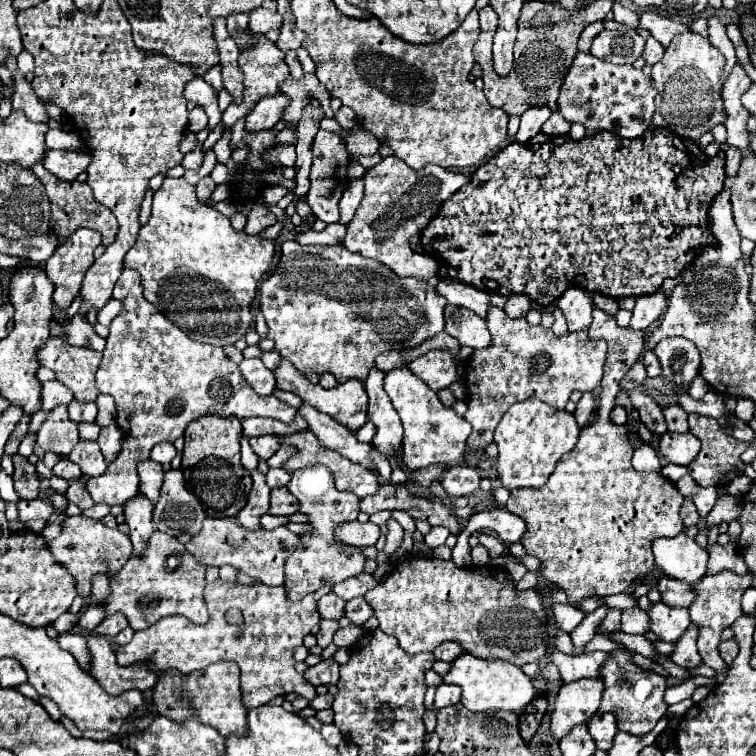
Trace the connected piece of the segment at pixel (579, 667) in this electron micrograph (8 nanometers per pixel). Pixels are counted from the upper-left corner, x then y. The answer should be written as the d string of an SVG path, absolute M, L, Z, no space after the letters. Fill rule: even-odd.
M553 652L553 664L559 668L563 682L573 682L579 678L597 678L601 664L605 664L607 652L589 652L579 656L565 656L563 652Z

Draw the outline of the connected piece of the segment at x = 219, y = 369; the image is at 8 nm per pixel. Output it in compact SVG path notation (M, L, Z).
M123 270L113 298L123 302L123 310L111 322L103 360L95 374L97 388L111 394L117 404L117 424L125 432L123 450L117 460L101 474L87 482L95 504L125 504L139 490L137 462L149 460L151 448L159 442L175 442L183 436L187 424L205 414L217 416L269 416L285 424L295 422L297 410L275 396L259 396L245 382L239 366L229 362L223 348L189 340L189 336L171 324L143 296L141 278L133 270Z

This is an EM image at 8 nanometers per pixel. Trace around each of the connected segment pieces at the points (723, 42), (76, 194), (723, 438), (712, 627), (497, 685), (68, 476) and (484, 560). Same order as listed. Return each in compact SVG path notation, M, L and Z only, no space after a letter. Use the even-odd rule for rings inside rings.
M711 16L711 18L707 20L707 24L709 24L709 38L707 38L707 40L709 40L709 42L725 56L725 60L727 60L725 72L723 72L723 78L727 78L729 72L731 72L731 68L733 68L735 62L737 62L735 48L733 48L731 40L729 40L727 34L725 34L725 24L723 24L717 16Z
M37 164L37 168L31 168L35 172L35 176L43 182L45 190L47 190L47 196L49 196L49 204L51 204L51 232L57 234L57 236L71 236L77 228L91 228L91 230L97 230L101 236L103 236L103 244L111 244L115 240L115 234L117 234L117 218L113 216L113 212L109 208L105 208L103 204L99 204L95 198L93 198L93 190L89 188L89 184L85 182L65 182L65 180L57 180L57 176L49 174L45 170L43 164Z
M689 414L689 432L701 440L701 450L697 454L697 458L687 466L691 478L699 484L699 486L717 486L723 488L727 486L735 476L743 474L743 462L741 462L741 454L747 450L747 442L739 442L733 436L729 436L715 418L707 418L701 414Z
M719 572L715 576L705 576L699 584L695 584L693 588L697 588L697 600L693 600L693 604L689 606L691 612L691 622L695 622L699 626L699 640L697 640L697 648L699 654L703 658L703 662L713 668L717 674L723 672L727 668L727 664L723 662L723 658L719 656L719 636L721 632L733 624L733 620L737 620L743 610L741 610L741 594L745 588L751 586L751 576L737 576L735 572Z
M463 652L457 660L451 662L451 670L443 676L445 684L455 684L463 690L461 704L471 712L485 712L485 710L509 710L521 714L525 706L535 698L535 688L529 676L511 662L503 660L481 660L473 654Z
M63 458L63 460L59 460L59 462L53 466L53 474L55 474L55 476L61 476L61 478L65 478L65 480L73 480L73 478L79 478L83 472L81 472L81 468L79 468L75 462Z
M475 546L473 550L471 550L471 556L473 556L473 564L475 566L485 566L485 564L489 564L489 554L487 554L487 548L485 546Z

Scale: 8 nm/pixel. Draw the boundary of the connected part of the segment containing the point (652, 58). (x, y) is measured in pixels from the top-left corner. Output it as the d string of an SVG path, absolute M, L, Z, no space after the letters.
M647 38L647 42L645 42L645 50L643 50L643 58L645 58L645 62L649 64L649 66L653 66L655 62L659 62L661 60L661 56L663 56L663 46L655 40L655 38Z

